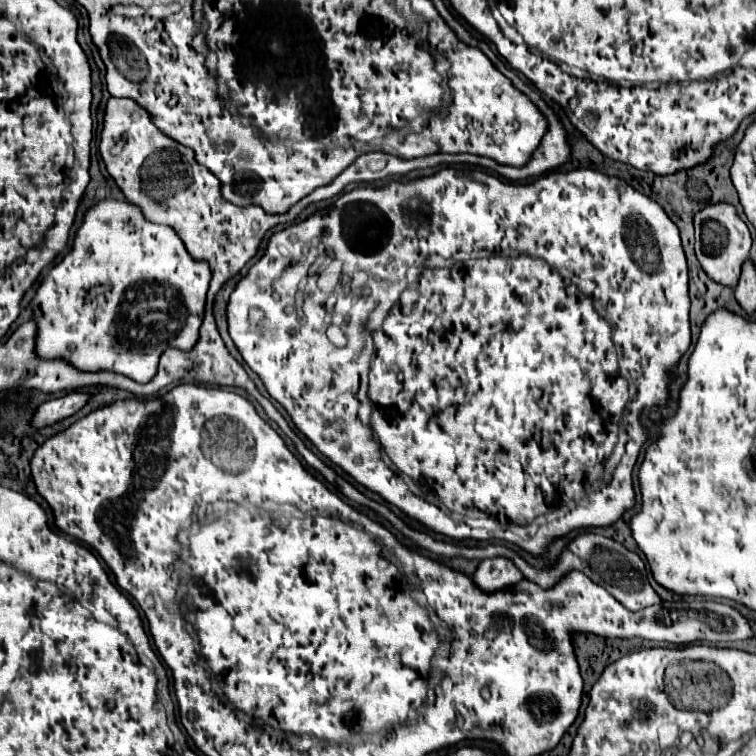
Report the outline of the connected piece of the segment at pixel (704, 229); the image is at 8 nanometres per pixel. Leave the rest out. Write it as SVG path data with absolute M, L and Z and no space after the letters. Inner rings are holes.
M725 202L709 204L695 214L695 254L705 274L723 286L735 288L739 282L741 266L749 258L751 234L745 222L737 216L735 208Z

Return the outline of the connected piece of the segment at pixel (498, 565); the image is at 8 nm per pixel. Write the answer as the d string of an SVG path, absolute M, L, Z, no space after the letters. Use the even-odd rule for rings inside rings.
M491 558L491 560L479 562L471 580L479 586L479 590L495 592L511 586L513 582L523 580L523 576L515 566L511 566L507 558Z

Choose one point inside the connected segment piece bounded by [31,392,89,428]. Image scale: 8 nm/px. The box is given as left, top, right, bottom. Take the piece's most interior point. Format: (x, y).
(48, 413)

